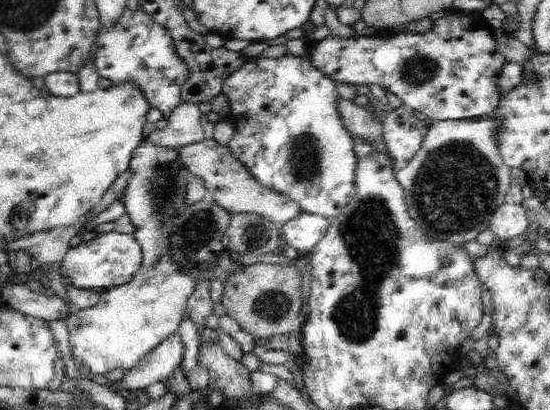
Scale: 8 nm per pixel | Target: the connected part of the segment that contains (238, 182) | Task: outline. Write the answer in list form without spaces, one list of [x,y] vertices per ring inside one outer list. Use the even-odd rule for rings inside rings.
[[[205,139],[196,144],[181,146],[178,150],[179,161],[194,177],[202,178],[206,194],[218,206],[230,213],[258,214],[274,225],[291,222],[303,212],[300,205],[290,197],[278,194],[255,182],[253,176],[234,159],[228,146],[222,146],[217,140]]]

